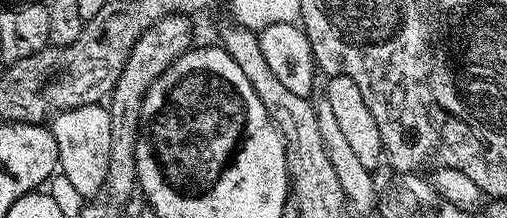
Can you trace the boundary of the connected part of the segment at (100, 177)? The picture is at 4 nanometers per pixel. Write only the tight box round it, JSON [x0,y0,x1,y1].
[49,104,111,199]

